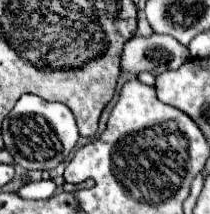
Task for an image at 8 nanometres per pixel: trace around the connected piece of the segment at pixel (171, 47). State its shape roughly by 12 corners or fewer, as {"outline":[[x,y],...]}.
{"outline":[[134,35],[122,69],[160,75],[190,59],[168,35]]}

